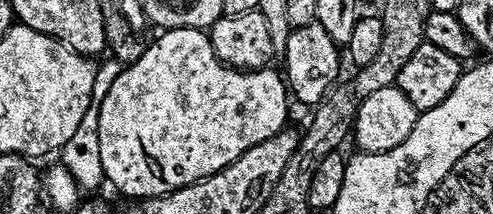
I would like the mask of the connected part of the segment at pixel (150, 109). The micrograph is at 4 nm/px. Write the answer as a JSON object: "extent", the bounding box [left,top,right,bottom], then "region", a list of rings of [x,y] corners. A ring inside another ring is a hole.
{"extent":[98,28,290,198],"region":[[[170,28],[159,33],[153,44],[145,47],[142,58],[138,62],[124,66],[118,78],[115,78],[106,98],[102,99],[100,113],[98,114],[98,141],[99,153],[102,158],[102,170],[104,179],[110,185],[113,184],[124,196],[131,198],[147,198],[149,196],[164,196],[167,192],[178,190],[182,186],[190,186],[190,182],[198,182],[207,176],[213,176],[218,170],[230,166],[250,146],[258,146],[258,142],[266,142],[274,134],[278,134],[289,123],[288,100],[290,101],[290,89],[285,77],[275,67],[258,68],[255,70],[241,70],[230,68],[222,64],[212,49],[212,43],[208,41],[207,31],[198,28]]]}

